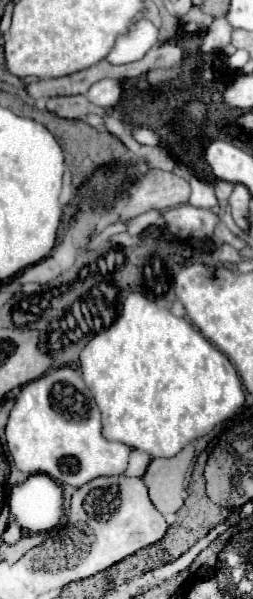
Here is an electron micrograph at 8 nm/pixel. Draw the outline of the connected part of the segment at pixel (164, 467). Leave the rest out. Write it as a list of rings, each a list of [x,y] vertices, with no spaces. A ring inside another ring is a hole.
[[[190,442],[172,458],[154,458],[144,474],[146,486],[150,488],[150,500],[164,514],[174,514],[184,504],[186,476],[194,462],[196,450]]]

